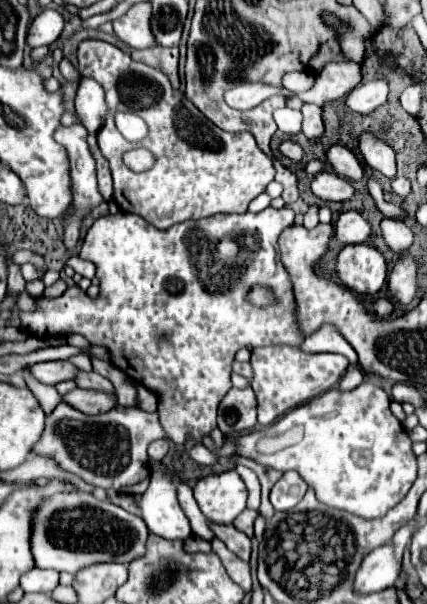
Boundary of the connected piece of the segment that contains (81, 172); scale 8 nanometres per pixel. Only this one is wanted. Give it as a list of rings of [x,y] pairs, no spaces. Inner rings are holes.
[[[76,124],[76,126],[58,126],[56,128],[56,142],[62,144],[66,150],[68,150],[68,158],[70,158],[70,176],[72,176],[72,190],[74,190],[74,202],[72,202],[72,216],[66,220],[66,232],[64,232],[64,244],[68,250],[74,250],[76,248],[76,242],[78,242],[78,228],[80,228],[80,218],[86,216],[94,206],[98,206],[102,202],[102,196],[98,192],[98,184],[96,184],[96,172],[94,172],[94,158],[90,154],[90,148],[88,148],[88,142],[86,142],[86,136],[88,136],[88,130],[82,126],[82,124]]]

